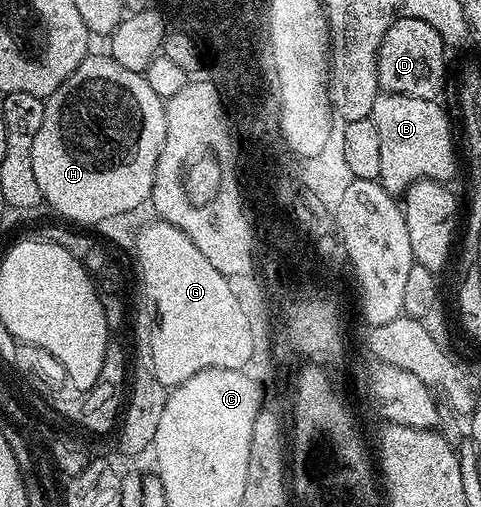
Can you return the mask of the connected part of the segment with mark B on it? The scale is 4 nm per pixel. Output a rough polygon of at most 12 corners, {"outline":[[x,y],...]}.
{"outline":[[379,94],[377,180],[404,193],[458,171],[441,102]]}

